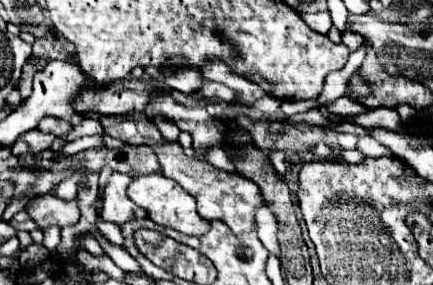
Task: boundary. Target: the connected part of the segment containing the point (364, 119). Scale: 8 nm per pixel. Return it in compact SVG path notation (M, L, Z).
M377 108L371 112L363 112L363 114L355 114L355 116L327 116L329 122L333 124L341 124L341 122L351 122L363 128L369 126L383 126L389 130L399 130L399 114L395 108Z

